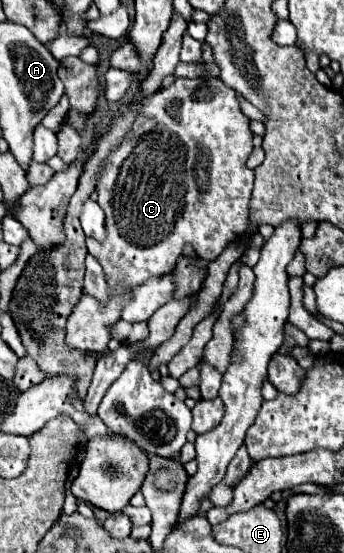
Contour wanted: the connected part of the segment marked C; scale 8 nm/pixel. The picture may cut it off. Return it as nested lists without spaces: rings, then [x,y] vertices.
[[[219,77],[175,79],[171,87],[157,91],[143,103],[143,113],[137,117],[123,143],[109,155],[109,163],[97,183],[97,203],[107,217],[107,241],[97,243],[92,237],[86,239],[89,253],[99,259],[107,273],[111,301],[105,307],[89,295],[83,295],[77,301],[77,307],[67,319],[65,345],[69,349],[83,353],[103,353],[107,349],[111,339],[109,325],[121,319],[123,299],[115,295],[117,283],[135,287],[137,283],[143,283],[143,279],[169,273],[183,255],[185,243],[191,243],[197,255],[209,263],[217,259],[229,243],[241,239],[249,229],[249,199],[255,179],[253,171],[245,165],[253,151],[251,139],[249,119],[239,107],[237,93]]]

